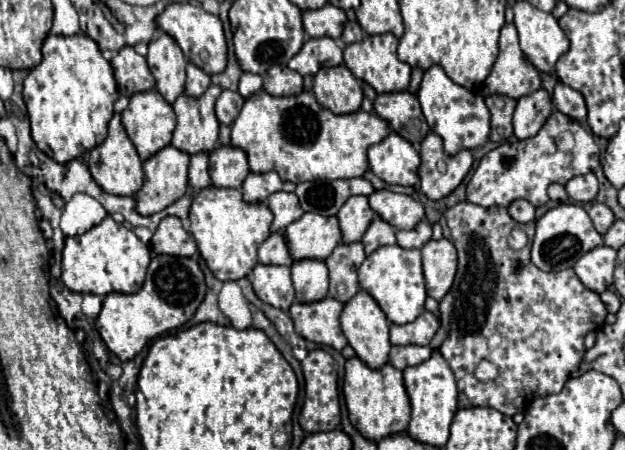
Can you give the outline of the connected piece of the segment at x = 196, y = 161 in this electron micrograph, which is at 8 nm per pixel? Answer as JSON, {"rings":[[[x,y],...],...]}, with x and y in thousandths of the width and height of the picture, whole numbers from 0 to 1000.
{"rings":[[[314,340],[304,353],[304,416],[326,420],[336,407],[333,389],[333,340]]]}

